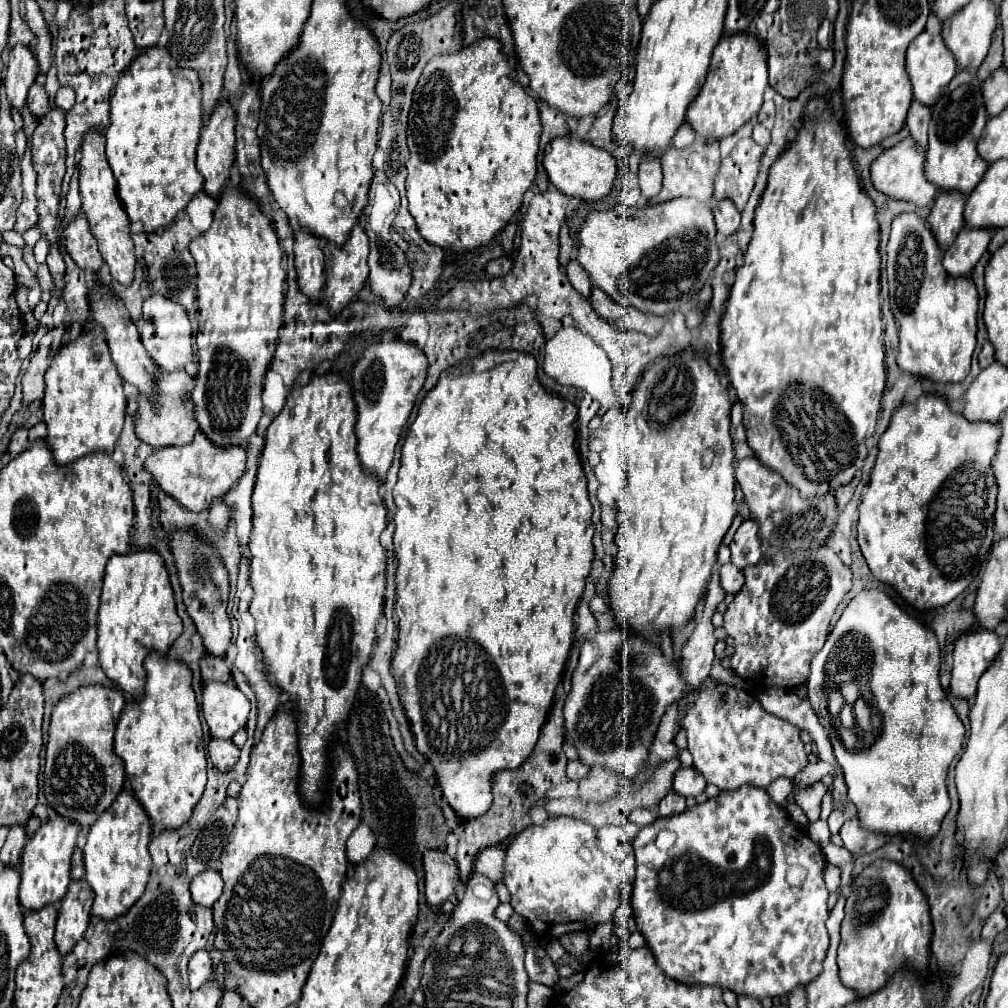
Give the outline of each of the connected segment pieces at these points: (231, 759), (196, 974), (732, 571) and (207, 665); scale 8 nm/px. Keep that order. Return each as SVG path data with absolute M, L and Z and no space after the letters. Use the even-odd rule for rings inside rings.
M212 738L208 744L208 754L212 764L220 770L226 772L230 768L234 768L234 764L238 762L240 750L234 746L232 740L222 740L222 738Z
M198 950L192 954L192 958L188 960L188 976L190 976L190 988L196 990L200 988L212 972L212 960L208 956L206 950Z
M728 562L720 568L720 582L728 594L736 594L744 584L744 574L740 568L736 568L734 564Z
M208 652L200 660L200 672L202 672L202 680L230 680L230 670L224 658L212 656Z

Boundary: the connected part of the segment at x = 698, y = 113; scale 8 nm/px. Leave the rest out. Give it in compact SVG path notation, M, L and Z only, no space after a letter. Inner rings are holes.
M724 36L712 54L712 66L704 88L690 104L686 122L702 138L726 138L746 124L762 106L762 96L768 86L768 64L762 46L754 36Z

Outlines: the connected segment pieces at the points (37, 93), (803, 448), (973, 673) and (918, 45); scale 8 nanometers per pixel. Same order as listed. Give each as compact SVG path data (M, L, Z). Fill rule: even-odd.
M34 82L28 90L28 98L26 98L26 104L30 108L30 114L34 118L42 118L48 110L50 110L50 100L48 100L48 94L44 90L44 86L40 82Z
M822 98L810 102L806 108L806 116L808 118L798 132L798 140L794 140L794 144L790 144L790 148L774 162L774 168L770 168L768 188L762 196L762 204L758 204L758 212L754 218L754 236L744 254L744 264L736 270L736 280L726 302L726 316L722 318L722 362L726 366L736 398L744 406L742 422L746 428L746 442L754 450L756 458L770 470L778 472L788 484L792 484L802 498L814 498L828 494L842 484L848 484L854 478L856 470L864 464L866 438L876 424L880 398L886 384L886 366L882 344L884 328L880 318L880 228L876 222L876 208L858 184L850 152L844 144L844 128L828 102Z
M974 628L962 634L954 646L954 668L950 676L950 692L956 698L972 698L978 688L980 676L1000 654L1002 642L998 636L984 628Z
M922 32L908 46L908 52L906 52L906 72L908 72L910 82L912 82L914 100L918 100L920 104L926 104L926 106L934 106L936 100L942 96L944 88L956 76L958 66L954 64L954 56L950 56L950 50L946 48L946 44L942 44L942 36L940 34Z

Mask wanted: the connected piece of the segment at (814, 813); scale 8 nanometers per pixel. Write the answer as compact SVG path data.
M816 782L812 786L812 790L798 790L794 788L794 800L798 806L802 806L802 810L806 812L808 820L810 822L816 822L818 816L820 816L820 802L822 802L822 796L826 794L826 784L824 782Z

